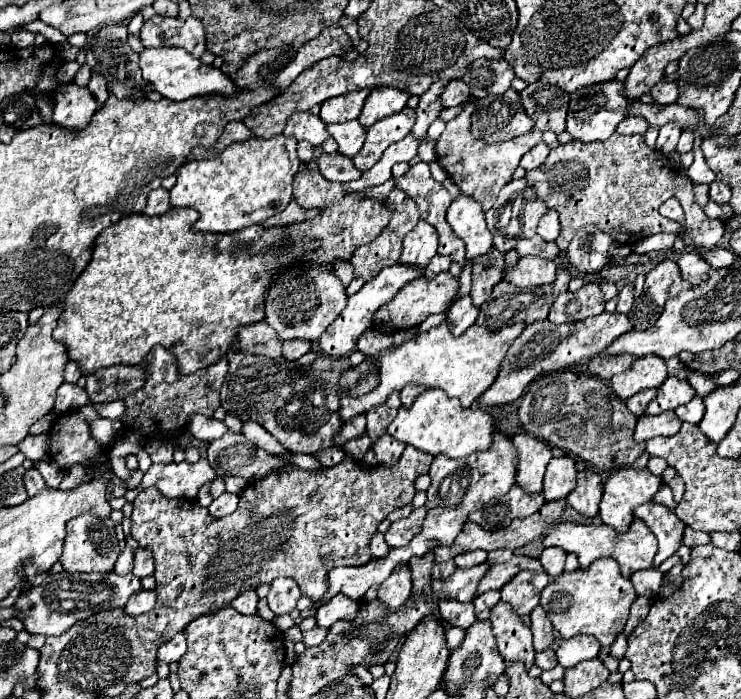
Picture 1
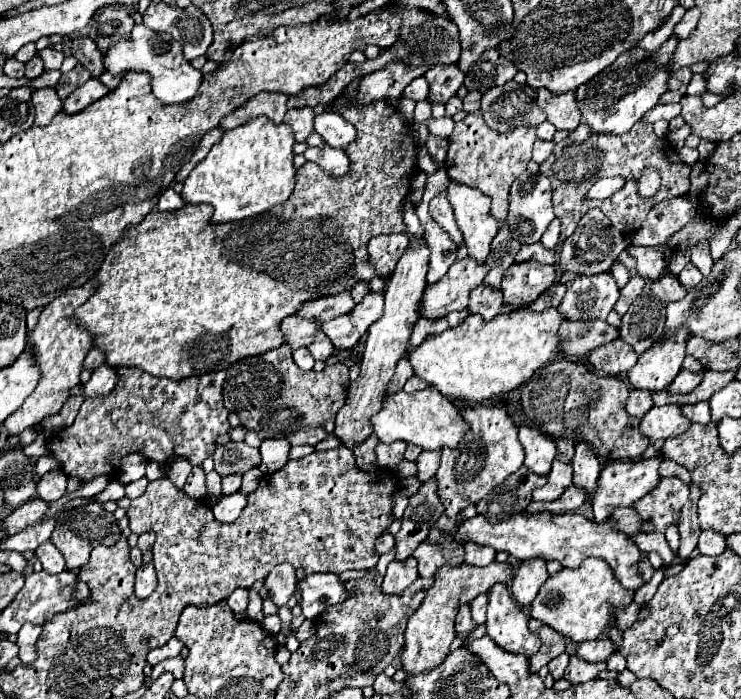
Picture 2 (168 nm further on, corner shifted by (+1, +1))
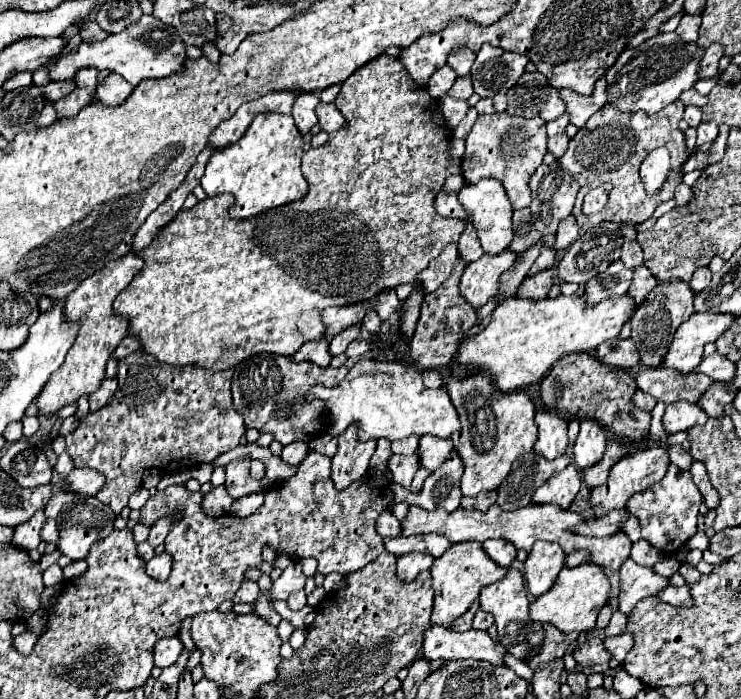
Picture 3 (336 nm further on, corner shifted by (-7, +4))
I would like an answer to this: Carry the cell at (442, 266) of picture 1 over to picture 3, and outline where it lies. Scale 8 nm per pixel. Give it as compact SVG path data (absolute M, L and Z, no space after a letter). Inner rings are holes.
M449 243L443 253L433 259L427 269L423 269L423 273L417 277L417 281L423 285L423 291L425 293L431 293L435 289L439 289L451 275L455 263L459 261L459 249L455 243Z

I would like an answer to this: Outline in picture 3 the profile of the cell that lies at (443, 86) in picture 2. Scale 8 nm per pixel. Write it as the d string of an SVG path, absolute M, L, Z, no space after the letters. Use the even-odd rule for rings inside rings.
M459 49L459 51L453 51L453 53L449 55L447 65L457 73L457 77L467 77L473 61L475 61L475 53L473 53L473 51Z

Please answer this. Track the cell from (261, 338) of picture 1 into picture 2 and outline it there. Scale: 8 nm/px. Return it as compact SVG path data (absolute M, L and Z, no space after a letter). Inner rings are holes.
M291 316L287 320L283 320L281 332L287 338L287 344L297 350L303 346L309 346L315 340L317 330L321 328L321 322L315 322L315 318L299 318L299 316Z

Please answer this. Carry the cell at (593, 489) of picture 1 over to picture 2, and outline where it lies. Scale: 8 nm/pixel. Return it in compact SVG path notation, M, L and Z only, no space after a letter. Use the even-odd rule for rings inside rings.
M587 442L575 444L575 454L571 458L573 466L573 482L579 488L585 488L587 492L593 492L597 488L601 464L597 460L597 454L587 446Z

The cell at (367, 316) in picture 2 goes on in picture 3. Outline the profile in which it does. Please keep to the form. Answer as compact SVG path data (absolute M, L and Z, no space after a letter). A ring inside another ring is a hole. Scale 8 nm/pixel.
M357 323L357 325L347 327L347 329L341 331L339 335L335 335L335 337L329 341L329 353L331 353L331 355L339 355L339 353L343 353L343 351L347 349L347 345L349 345L353 339L357 339L359 331L361 331L361 325Z

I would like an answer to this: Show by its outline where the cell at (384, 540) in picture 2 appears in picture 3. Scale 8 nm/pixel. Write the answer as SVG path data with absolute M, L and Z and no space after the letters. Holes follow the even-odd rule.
M385 511L379 519L377 519L377 533L383 539L397 539L401 535L401 523L393 517L391 511Z

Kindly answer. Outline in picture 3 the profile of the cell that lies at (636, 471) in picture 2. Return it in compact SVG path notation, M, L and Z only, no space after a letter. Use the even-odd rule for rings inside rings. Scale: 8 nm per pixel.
M655 445L655 447L649 447L649 449L623 457L621 461L617 461L611 467L607 483L597 487L595 491L591 491L591 507L595 509L595 513L623 509L627 505L627 501L631 499L631 495L641 493L641 491L649 489L651 485L659 483L663 479L663 475L667 473L667 467L669 467L669 449L663 445Z

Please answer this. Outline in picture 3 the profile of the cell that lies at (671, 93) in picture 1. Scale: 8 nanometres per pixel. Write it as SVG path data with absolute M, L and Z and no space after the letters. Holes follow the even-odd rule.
M713 43L711 47L705 49L701 61L699 61L699 79L713 79L717 77L719 69L717 69L717 63L719 59L723 57L723 47L719 47L717 43Z

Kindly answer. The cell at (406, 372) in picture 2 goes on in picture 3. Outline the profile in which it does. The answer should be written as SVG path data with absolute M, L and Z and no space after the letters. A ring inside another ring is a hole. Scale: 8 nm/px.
M459 259L459 263L455 265L455 271L451 273L451 279L447 279L447 283L443 283L443 287L439 287L437 291L427 293L423 299L421 317L419 317L415 335L411 339L411 359L421 369L439 369L447 365L451 361L451 355L455 355L455 347L459 345L459 339L463 339L463 331L477 323L475 309L467 305L465 299L461 299L457 289L465 265L467 263Z

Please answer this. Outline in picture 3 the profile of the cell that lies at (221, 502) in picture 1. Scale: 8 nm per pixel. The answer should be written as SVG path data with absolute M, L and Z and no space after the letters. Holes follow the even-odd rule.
M249 493L249 495L243 495L243 497L233 501L231 515L247 517L247 515L255 513L257 507L261 507L261 505L263 505L263 493Z

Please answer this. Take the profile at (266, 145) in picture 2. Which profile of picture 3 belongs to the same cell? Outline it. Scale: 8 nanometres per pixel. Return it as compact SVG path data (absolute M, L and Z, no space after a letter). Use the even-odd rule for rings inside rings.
M261 113L253 119L237 143L213 151L201 179L201 187L207 197L221 193L235 195L235 203L229 209L233 219L253 217L283 203L297 201L307 193L307 181L301 173L301 155L303 141L293 117L281 113Z

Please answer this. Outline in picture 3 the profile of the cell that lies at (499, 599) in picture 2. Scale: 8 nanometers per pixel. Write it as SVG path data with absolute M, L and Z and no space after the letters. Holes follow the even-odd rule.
M509 569L505 579L487 585L479 595L479 603L481 603L483 611L487 611L487 613L491 613L495 617L495 625L497 625L497 631L499 631L499 641L517 659L523 659L525 655L529 655L533 649L537 649L543 643L545 631L543 631L541 623L531 621L531 617L529 617L527 589L525 589L523 577L521 577L521 573L517 569Z

